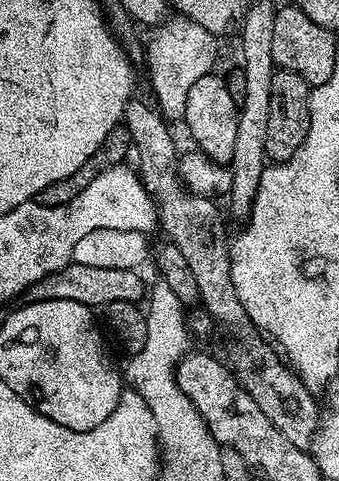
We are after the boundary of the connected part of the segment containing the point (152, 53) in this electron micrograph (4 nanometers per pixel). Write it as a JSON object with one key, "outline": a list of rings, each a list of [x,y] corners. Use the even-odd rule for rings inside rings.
{"outline":[[[183,16],[165,21],[155,27],[152,43],[148,46],[148,70],[152,73],[152,90],[156,93],[159,113],[165,119],[183,119],[186,112],[186,96],[190,87],[202,76],[213,73],[216,62],[217,35]]]}

